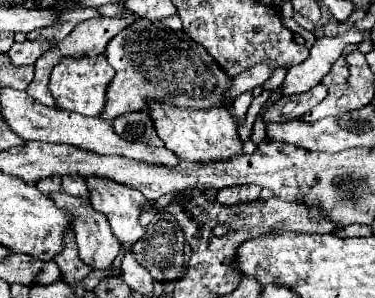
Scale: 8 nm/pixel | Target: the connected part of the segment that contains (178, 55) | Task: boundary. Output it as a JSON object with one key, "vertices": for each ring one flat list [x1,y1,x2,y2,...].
{"vertices":[[135,20,131,26,113,36,105,48,105,56,115,68,115,76,107,86,107,102,101,112,101,120,113,120,127,112,143,112,149,102,179,108,209,110,215,106,229,106,227,92,233,78,213,62,213,56,193,42,181,30,163,28,161,22]]}

